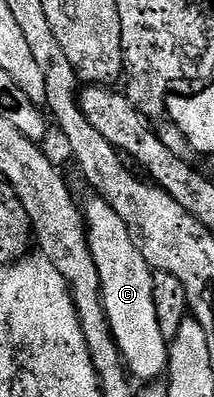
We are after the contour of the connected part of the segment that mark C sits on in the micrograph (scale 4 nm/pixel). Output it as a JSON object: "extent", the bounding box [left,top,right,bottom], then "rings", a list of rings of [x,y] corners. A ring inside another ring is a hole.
{"extent":[84,194,170,381],"rings":[[[94,194],[91,197],[91,200],[84,204],[84,223],[90,253],[100,274],[106,321],[110,323],[127,373],[135,381],[157,381],[166,376],[170,346],[160,332],[160,321],[156,318],[154,272],[148,262],[144,262],[144,254],[136,250],[132,234],[128,234],[128,226],[124,226],[120,214],[116,214],[116,210],[112,210],[112,206],[108,206],[102,196]]]}

